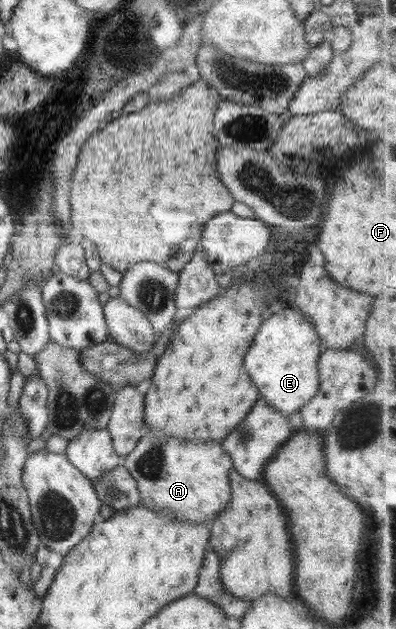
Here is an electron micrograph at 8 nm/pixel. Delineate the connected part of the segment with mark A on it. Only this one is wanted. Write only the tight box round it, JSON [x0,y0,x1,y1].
[122,431,233,521]

